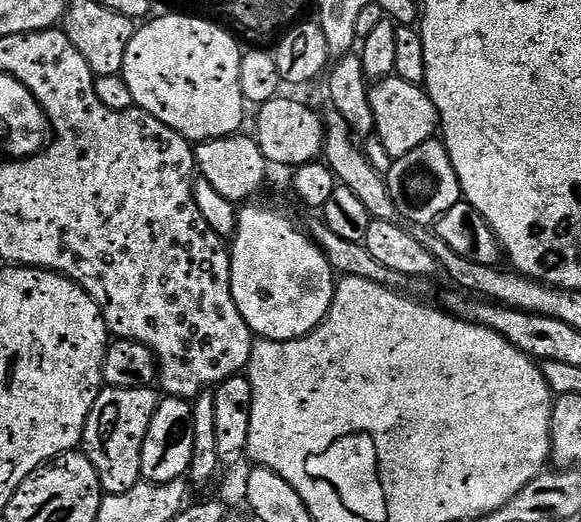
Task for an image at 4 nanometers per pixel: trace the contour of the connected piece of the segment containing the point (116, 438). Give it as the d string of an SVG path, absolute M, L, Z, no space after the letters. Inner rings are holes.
M111 386L99 390L98 398L92 404L92 412L86 421L80 446L86 458L96 468L98 479L106 494L128 492L140 482L142 478L140 456L144 436L148 432L148 424L152 424L152 416L159 401L159 391L149 386L140 388Z

